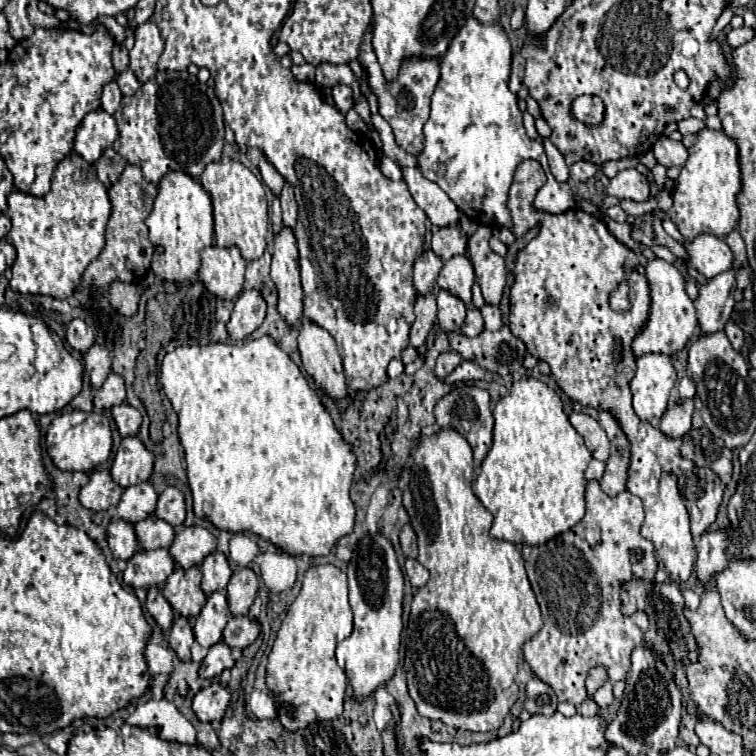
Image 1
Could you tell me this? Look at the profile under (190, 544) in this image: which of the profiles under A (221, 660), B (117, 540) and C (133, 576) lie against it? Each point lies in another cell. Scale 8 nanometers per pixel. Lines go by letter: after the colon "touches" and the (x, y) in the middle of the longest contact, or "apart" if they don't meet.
A: apart
B: apart
C: touches (171, 557)

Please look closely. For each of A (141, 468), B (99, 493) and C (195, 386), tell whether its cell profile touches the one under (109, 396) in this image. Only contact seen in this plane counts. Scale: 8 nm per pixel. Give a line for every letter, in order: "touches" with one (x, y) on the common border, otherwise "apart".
A: apart
B: apart
C: apart

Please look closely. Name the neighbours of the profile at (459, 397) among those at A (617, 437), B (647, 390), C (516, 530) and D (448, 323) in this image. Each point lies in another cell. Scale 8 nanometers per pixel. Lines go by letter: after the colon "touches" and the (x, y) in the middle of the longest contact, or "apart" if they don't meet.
A: apart
B: apart
C: touches (491, 442)
D: apart

